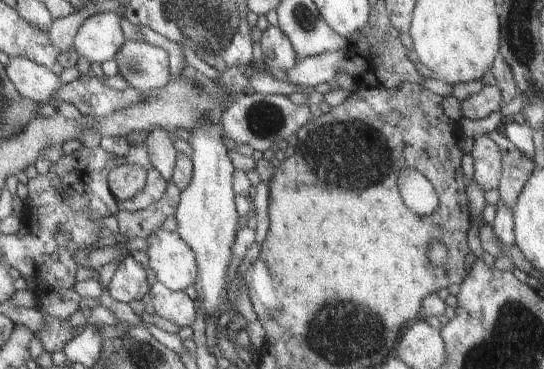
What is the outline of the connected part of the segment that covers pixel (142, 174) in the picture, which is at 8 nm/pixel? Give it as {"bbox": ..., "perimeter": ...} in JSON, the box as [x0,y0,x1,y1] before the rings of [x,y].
{"bbox":[109,163,150,200],"perimeter":[[[130,163],[116,166],[109,176],[109,184],[116,200],[130,200],[142,192],[146,188],[150,169]]]}

